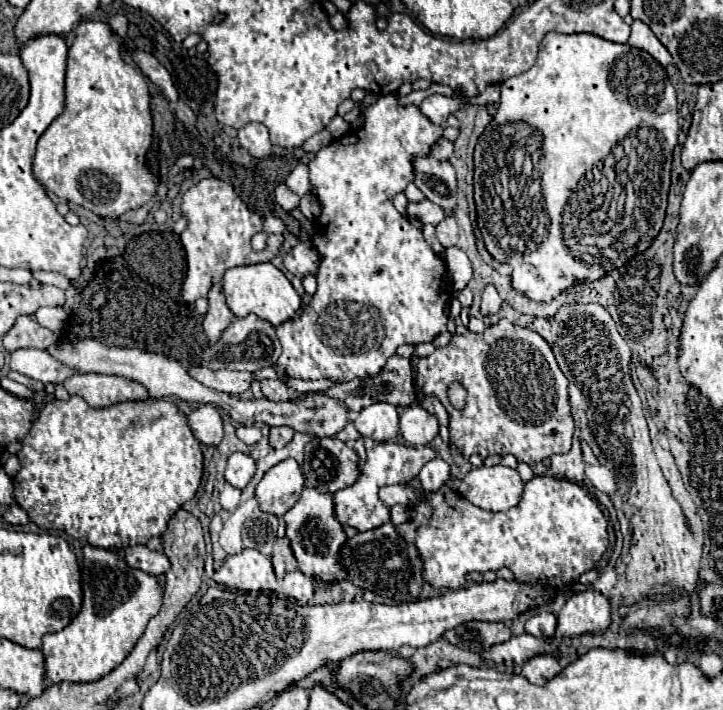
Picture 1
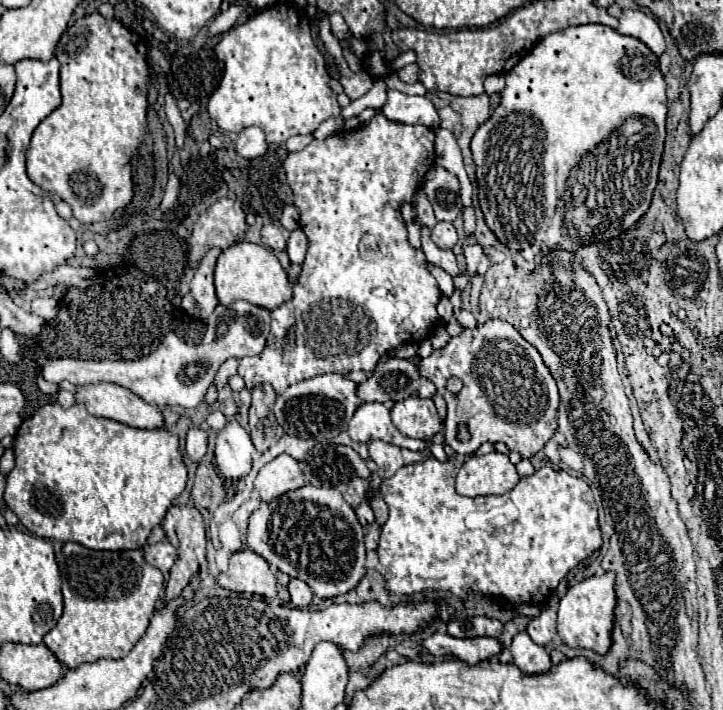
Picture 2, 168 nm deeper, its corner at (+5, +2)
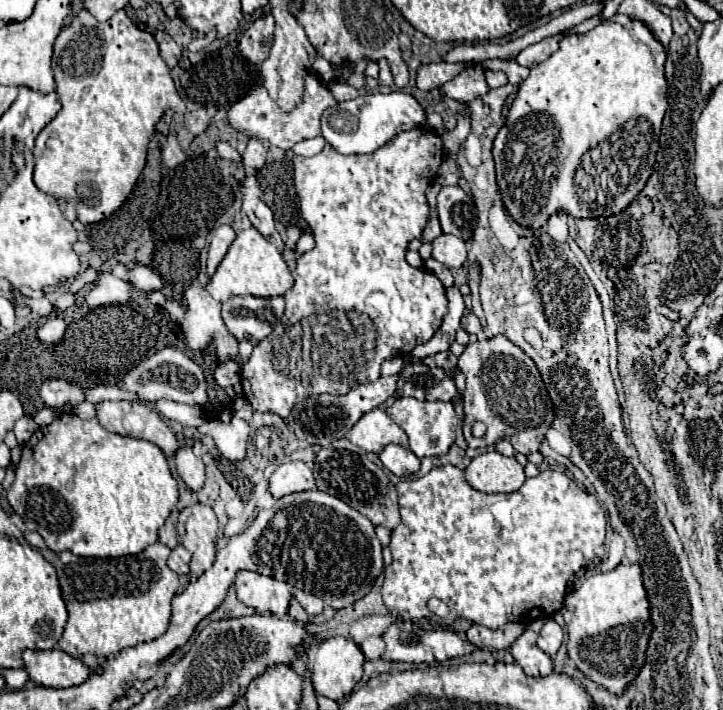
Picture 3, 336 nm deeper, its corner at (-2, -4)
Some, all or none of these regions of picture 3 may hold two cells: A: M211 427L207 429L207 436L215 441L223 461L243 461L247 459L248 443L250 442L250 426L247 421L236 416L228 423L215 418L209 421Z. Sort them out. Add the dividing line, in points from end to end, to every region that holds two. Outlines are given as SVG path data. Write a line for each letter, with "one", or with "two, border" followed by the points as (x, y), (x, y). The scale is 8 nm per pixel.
A: one

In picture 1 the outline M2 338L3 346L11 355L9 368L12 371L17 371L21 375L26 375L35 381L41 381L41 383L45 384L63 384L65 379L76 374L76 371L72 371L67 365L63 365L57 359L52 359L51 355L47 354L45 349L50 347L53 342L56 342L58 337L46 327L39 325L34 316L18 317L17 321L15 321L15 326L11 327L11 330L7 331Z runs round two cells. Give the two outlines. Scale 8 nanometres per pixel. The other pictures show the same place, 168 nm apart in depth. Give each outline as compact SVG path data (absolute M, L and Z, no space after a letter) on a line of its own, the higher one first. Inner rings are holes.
M21 316L15 321L15 326L2 337L3 346L8 353L18 349L47 349L58 340L49 329L37 323L34 316Z
M25 348L10 353L9 368L21 375L45 384L63 384L68 377L76 374L76 371L69 369L43 349Z

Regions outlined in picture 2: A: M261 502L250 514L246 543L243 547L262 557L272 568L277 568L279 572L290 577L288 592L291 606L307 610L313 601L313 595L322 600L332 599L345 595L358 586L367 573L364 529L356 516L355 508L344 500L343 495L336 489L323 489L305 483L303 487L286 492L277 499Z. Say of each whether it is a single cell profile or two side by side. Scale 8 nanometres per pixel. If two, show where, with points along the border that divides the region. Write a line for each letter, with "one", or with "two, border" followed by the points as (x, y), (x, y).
A: two, border (290, 578), (299, 578), (313, 594)

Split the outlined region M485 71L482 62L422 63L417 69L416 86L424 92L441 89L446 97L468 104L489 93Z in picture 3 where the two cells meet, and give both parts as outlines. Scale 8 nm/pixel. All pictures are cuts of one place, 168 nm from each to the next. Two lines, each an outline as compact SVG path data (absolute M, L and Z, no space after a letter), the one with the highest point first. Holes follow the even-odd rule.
M438 61L422 63L417 69L416 86L424 92L441 89L443 84L458 75L466 65L468 65L466 62L444 63Z
M482 62L469 63L458 75L443 84L441 91L446 97L464 104L480 99L490 91L485 71Z

